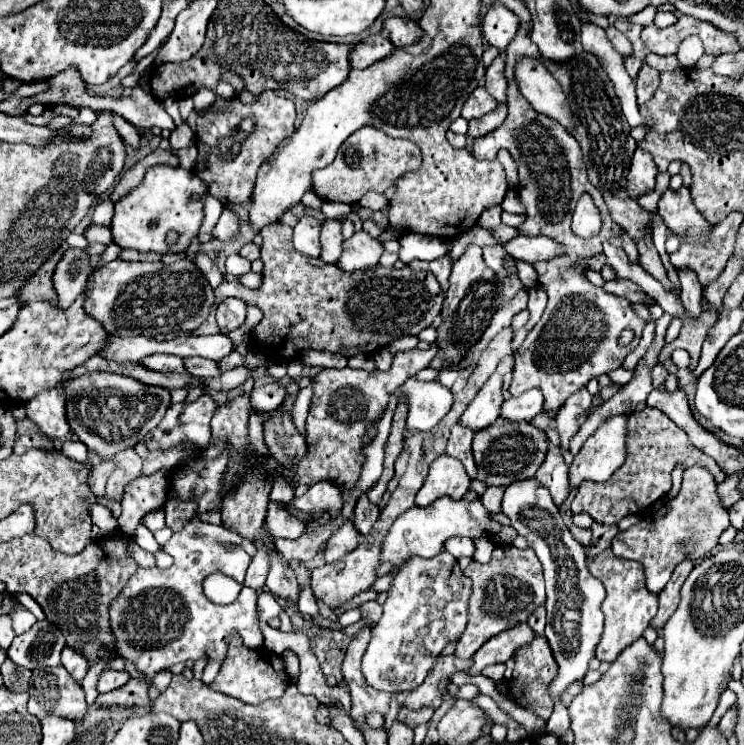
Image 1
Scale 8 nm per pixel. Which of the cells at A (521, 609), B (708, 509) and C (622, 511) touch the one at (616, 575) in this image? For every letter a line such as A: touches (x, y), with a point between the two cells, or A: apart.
A: apart
B: touches (642, 568)
C: apart

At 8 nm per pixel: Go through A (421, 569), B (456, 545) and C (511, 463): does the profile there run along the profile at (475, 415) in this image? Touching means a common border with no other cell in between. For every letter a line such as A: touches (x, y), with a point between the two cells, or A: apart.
A: apart
B: apart
C: touches (487, 426)

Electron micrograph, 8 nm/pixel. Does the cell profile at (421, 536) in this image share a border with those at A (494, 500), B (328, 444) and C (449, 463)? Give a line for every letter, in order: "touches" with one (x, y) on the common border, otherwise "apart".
A: touches (482, 505)
B: apart
C: touches (439, 498)

